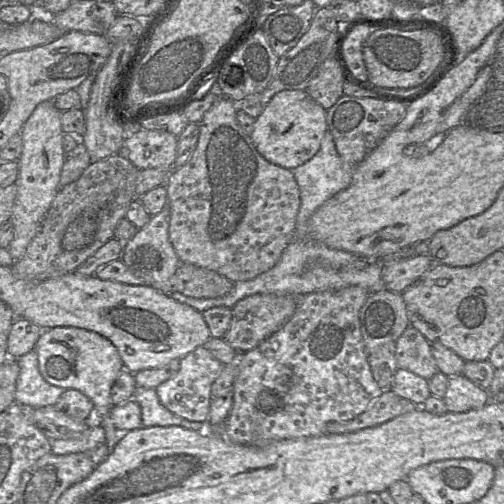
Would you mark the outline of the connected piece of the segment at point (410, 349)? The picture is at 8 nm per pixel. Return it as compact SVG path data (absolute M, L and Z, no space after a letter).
M410 325L397 339L395 352L399 368L408 370L426 380L439 372L432 355L431 343Z

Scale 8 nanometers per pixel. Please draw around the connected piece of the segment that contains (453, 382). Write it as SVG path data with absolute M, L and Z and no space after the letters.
M463 375L449 377L448 388L443 398L447 412L464 413L487 405L490 393Z

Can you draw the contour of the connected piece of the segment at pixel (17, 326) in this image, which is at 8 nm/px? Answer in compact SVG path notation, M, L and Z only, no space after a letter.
M15 319L12 324L7 351L10 359L17 359L35 350L43 329L26 319Z

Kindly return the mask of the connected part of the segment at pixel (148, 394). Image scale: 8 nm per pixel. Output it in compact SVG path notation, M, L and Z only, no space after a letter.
M136 387L133 399L141 407L142 426L180 426L205 431L206 422L190 421L169 411L159 400L156 389Z

